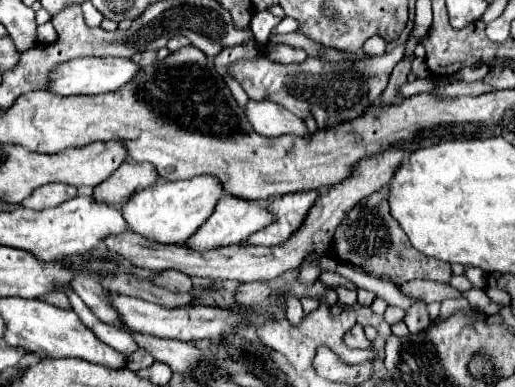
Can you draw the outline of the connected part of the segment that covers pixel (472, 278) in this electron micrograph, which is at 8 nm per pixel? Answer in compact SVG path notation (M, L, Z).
M475 266L465 268L465 276L469 278L469 282L471 282L475 288L485 288L485 284L487 284L487 274L485 274L481 268L475 268Z

